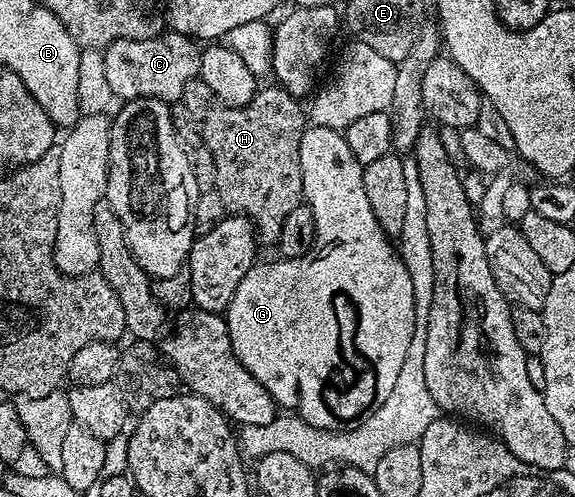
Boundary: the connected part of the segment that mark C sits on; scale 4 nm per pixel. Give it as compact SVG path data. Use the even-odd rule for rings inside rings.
M172 30L146 40L116 40L104 49L107 83L122 101L150 96L166 102L180 101L183 86L198 79L201 71L201 48L191 36Z

